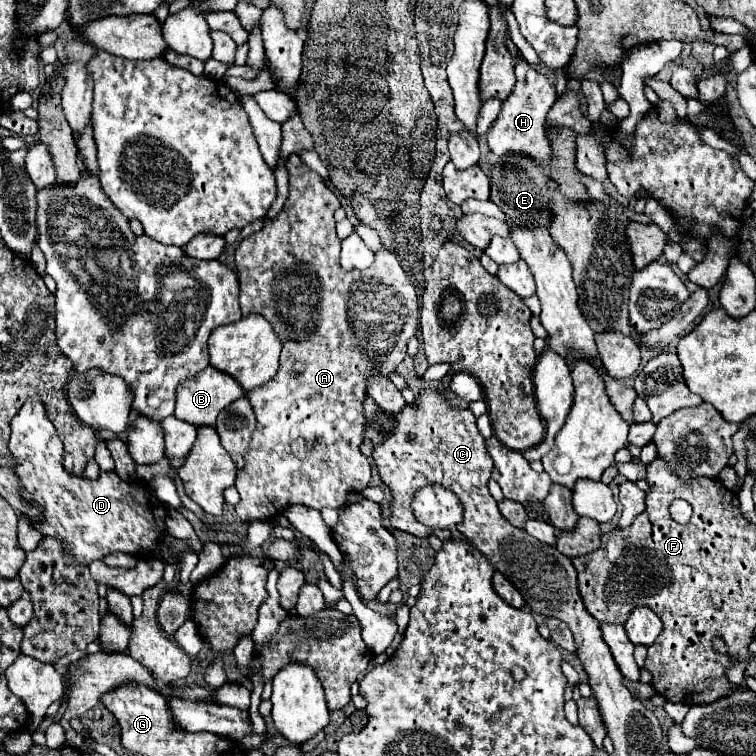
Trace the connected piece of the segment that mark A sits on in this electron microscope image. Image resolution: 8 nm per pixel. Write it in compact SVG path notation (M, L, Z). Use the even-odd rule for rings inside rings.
M292 153L288 157L288 173L290 173L290 195L284 203L284 209L276 215L276 219L264 219L264 229L256 231L254 235L250 235L248 239L242 239L238 249L236 249L236 273L238 273L238 281L240 281L240 307L242 313L260 313L264 315L276 335L282 341L282 355L280 355L280 369L276 373L276 377L272 377L268 383L250 389L246 393L246 397L252 403L252 409L256 413L256 431L252 435L250 441L250 451L246 453L246 465L244 469L238 471L236 477L236 489L240 493L240 503L236 505L236 513L240 515L240 519L244 519L244 523L250 521L268 521L270 517L282 513L286 507L290 505L306 505L312 509L324 509L324 507L332 507L332 509L340 509L344 507L344 503L348 501L350 493L358 493L362 489L368 487L370 477L372 477L372 467L370 461L362 455L360 445L364 441L364 431L366 431L366 417L364 417L364 399L368 397L366 393L366 381L372 375L382 375L382 377L390 377L396 367L404 361L406 357L406 343L408 339L412 339L418 333L418 315L420 315L420 305L418 305L418 295L414 285L410 283L408 275L404 273L400 261L390 253L390 251L382 248L382 251L375 253L375 260L372 266L362 273L362 271L346 271L340 267L340 239L336 237L336 221L334 221L334 211L340 207L340 199L338 195L334 195L334 191L330 191L326 187L326 183L322 181L322 177L312 171L310 167L304 165L304 161L298 157L298 153Z

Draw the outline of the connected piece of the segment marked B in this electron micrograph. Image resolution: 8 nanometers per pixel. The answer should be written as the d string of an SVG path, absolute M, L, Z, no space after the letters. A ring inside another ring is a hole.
M206 367L196 377L188 379L188 381L184 381L184 385L180 385L180 393L176 395L174 415L182 421L196 425L196 427L214 425L220 411L226 409L230 403L234 403L240 397L244 397L244 389L240 387L240 383L232 375L228 375L216 367Z

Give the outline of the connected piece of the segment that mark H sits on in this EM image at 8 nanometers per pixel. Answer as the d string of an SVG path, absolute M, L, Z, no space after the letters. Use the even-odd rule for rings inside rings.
M507 32L506 46L516 61L516 79L518 81L514 85L512 95L504 101L504 107L502 107L494 127L488 133L488 147L500 159L506 159L508 155L520 155L526 159L532 159L538 165L544 165L546 169L554 169L552 168L552 149L548 145L544 125L546 125L546 113L550 111L550 107L554 105L554 101L558 97L556 89L544 75L536 73L528 65L528 61L520 55L520 51L510 39L509 32Z

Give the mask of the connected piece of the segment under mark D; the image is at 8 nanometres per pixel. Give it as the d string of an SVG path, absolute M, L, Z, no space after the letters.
M30 399L20 409L20 413L12 419L12 435L10 435L10 453L16 459L14 473L20 481L22 497L26 503L38 511L42 511L42 521L32 521L32 527L40 531L44 537L56 537L62 541L64 555L72 557L78 565L90 565L92 561L102 561L106 555L124 551L130 555L140 553L152 553L158 545L158 539L166 533L166 507L158 501L156 495L152 495L152 489L144 481L124 481L114 471L100 471L98 479L88 479L84 475L72 475L62 465L64 461L64 447L62 441L54 429L54 425L48 421L44 413L44 405L40 401Z

